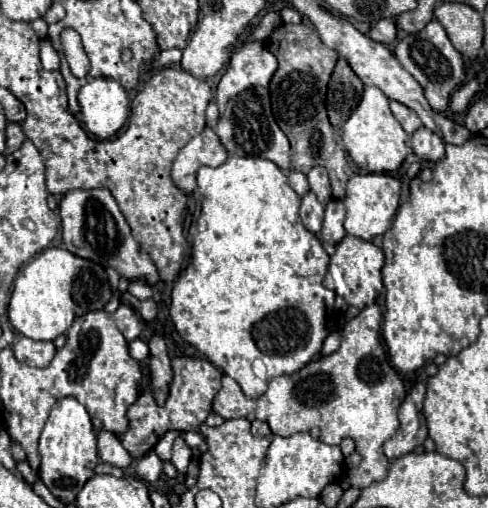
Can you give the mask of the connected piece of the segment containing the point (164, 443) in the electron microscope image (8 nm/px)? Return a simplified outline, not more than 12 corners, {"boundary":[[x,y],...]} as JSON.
{"boundary":[[168,431],[154,447],[162,461],[170,461],[172,443],[182,435],[180,431]]}

